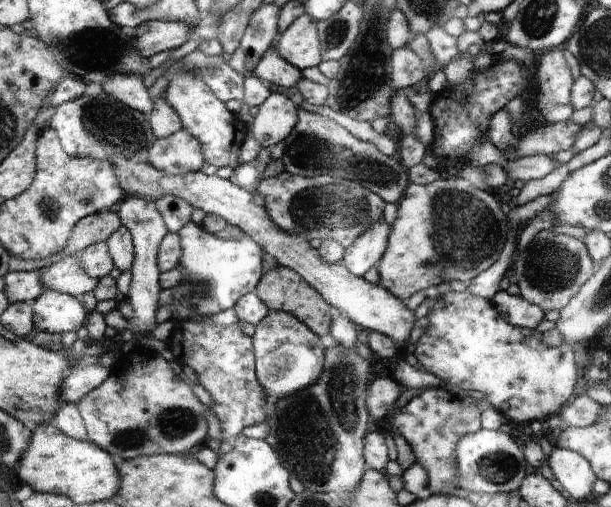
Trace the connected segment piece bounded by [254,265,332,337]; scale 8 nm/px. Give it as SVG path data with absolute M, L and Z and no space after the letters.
M281 265L275 266L273 270L266 271L262 279L254 289L254 293L262 300L262 303L269 311L283 311L292 314L296 319L300 319L310 331L318 336L326 336L332 324L330 318L330 304L324 299L314 287L309 286L306 280L302 279L296 271Z

